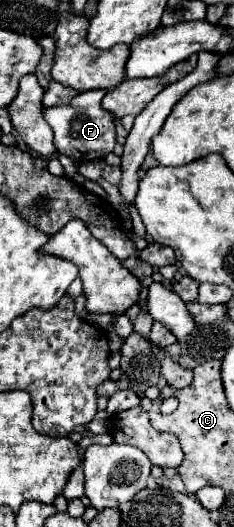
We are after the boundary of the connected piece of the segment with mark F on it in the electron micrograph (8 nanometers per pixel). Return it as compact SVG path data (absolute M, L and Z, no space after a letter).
M85 91L79 93L69 105L45 107L45 119L55 133L57 153L71 157L75 163L91 163L105 159L115 147L115 123L113 113L101 109L101 99L105 91Z

